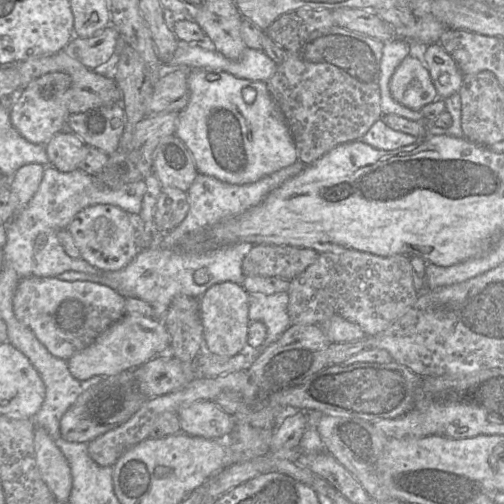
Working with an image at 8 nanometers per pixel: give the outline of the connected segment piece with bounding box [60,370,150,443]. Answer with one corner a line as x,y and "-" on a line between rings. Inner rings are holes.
132,370
105,377
102,382
79,395
64,414
60,421
61,437
69,442
89,443
129,420
147,399
150,398
145,398
137,389

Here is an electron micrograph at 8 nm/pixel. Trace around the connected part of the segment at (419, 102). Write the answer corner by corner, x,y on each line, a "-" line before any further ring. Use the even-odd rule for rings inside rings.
410,55
394,71
389,89
396,102
414,111
438,98
423,61

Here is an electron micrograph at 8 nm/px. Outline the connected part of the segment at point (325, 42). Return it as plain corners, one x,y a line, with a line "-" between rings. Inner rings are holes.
339,26
316,30
304,39
296,49
286,51
286,58
277,66
274,75
266,81
266,86
270,95
277,103
286,119
296,148
297,159
305,166
314,163
337,145
359,140
376,120
381,119
382,113
380,109
379,71
383,46
384,43
379,40
370,38
361,33
349,31

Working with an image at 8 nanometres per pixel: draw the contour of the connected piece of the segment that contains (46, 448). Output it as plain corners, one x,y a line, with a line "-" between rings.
36,427
34,449
42,479
58,502
68,503
72,490
70,465
55,441
42,427

